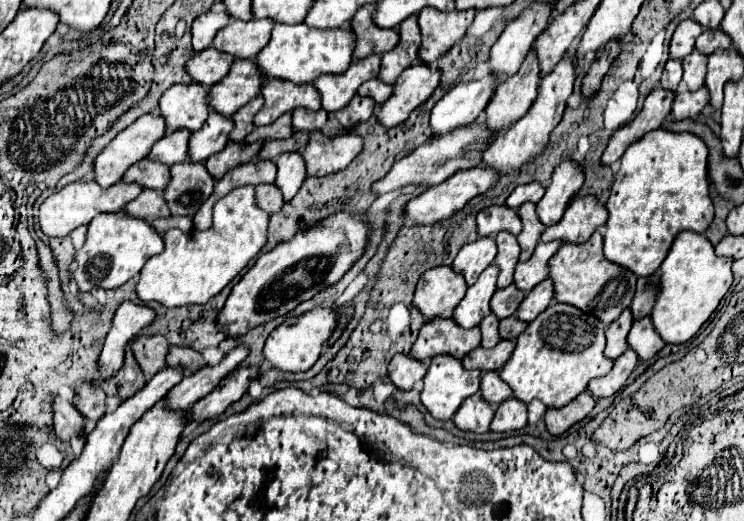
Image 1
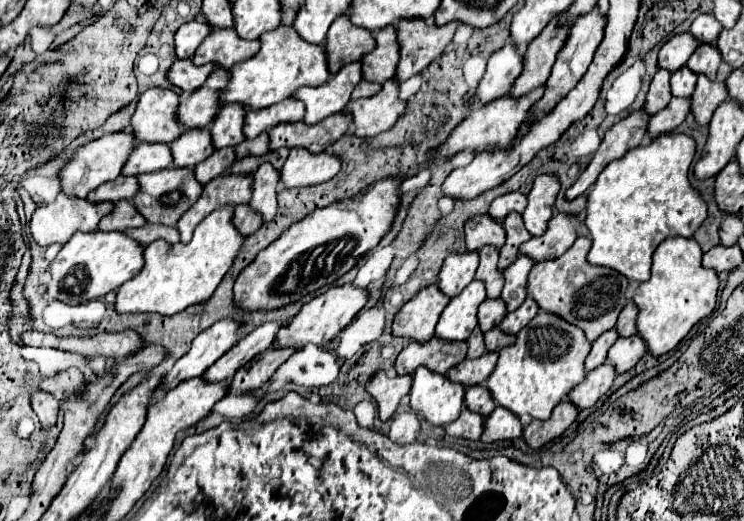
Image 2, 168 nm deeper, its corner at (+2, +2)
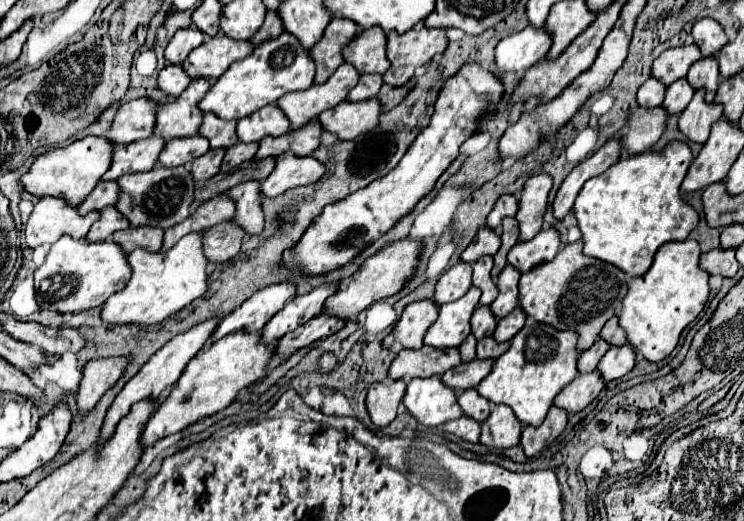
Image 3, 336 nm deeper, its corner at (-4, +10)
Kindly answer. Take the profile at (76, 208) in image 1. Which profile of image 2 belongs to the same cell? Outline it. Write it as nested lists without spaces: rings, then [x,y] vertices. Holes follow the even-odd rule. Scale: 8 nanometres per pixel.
[[[60,193],[52,203],[48,205],[40,205],[32,219],[30,219],[30,235],[32,239],[40,245],[40,247],[48,247],[52,243],[66,243],[76,231],[82,233],[90,233],[96,231],[98,221],[110,213],[114,205],[94,205],[88,199],[78,199],[78,197],[66,197],[64,193]]]

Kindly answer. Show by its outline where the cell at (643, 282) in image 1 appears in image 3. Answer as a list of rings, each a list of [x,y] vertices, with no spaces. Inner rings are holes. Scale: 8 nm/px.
[[[616,315],[604,325],[600,337],[606,339],[610,345],[624,345],[624,343],[626,343],[624,329],[620,329],[620,323],[618,323],[618,317],[616,317]]]

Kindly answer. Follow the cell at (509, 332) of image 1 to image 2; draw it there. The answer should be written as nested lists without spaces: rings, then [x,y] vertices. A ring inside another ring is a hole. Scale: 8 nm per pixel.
[[[492,329],[490,333],[484,333],[484,345],[486,345],[486,351],[500,351],[508,345],[514,345],[516,337],[514,335],[506,335],[502,333],[500,329]]]

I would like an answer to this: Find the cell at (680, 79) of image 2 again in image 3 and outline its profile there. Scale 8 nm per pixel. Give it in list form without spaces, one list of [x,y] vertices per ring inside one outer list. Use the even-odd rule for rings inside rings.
[[[682,77],[680,81],[674,81],[668,89],[666,89],[666,99],[664,99],[664,107],[670,115],[680,113],[688,107],[688,103],[692,101],[694,89],[688,85],[688,79]]]

